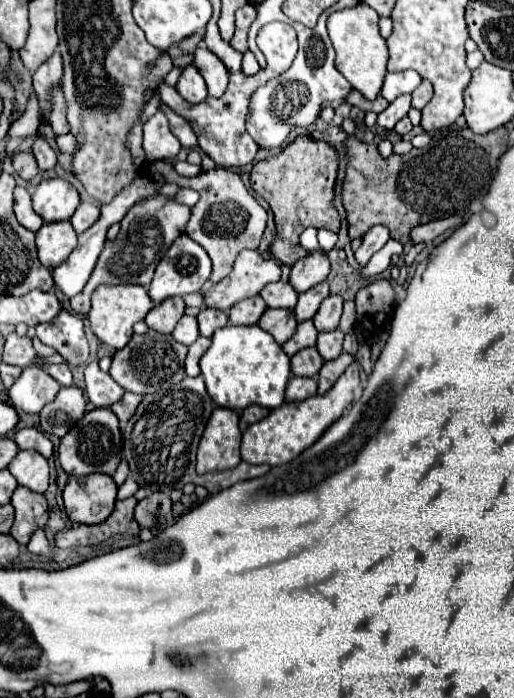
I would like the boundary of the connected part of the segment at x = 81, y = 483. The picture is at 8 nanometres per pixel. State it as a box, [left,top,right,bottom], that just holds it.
[62,474,118,524]

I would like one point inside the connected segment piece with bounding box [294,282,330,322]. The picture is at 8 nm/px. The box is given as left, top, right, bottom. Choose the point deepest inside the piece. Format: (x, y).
(308, 302)

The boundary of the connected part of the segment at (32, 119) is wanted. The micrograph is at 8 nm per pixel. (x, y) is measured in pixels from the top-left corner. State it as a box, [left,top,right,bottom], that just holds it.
[10,96,40,136]

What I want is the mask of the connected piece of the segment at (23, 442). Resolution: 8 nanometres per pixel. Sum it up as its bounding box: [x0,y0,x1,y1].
[16,428,52,458]

